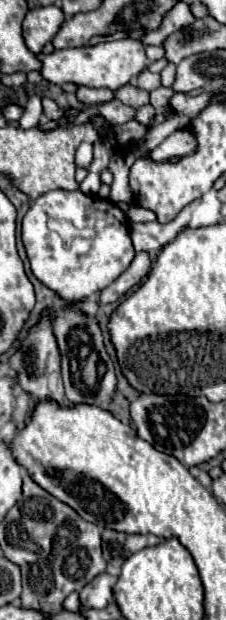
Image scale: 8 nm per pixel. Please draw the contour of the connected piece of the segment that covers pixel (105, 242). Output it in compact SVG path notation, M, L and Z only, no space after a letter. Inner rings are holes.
M53 190L33 200L21 222L21 240L35 278L71 304L103 290L135 256L125 212L111 200L87 196L81 190Z

